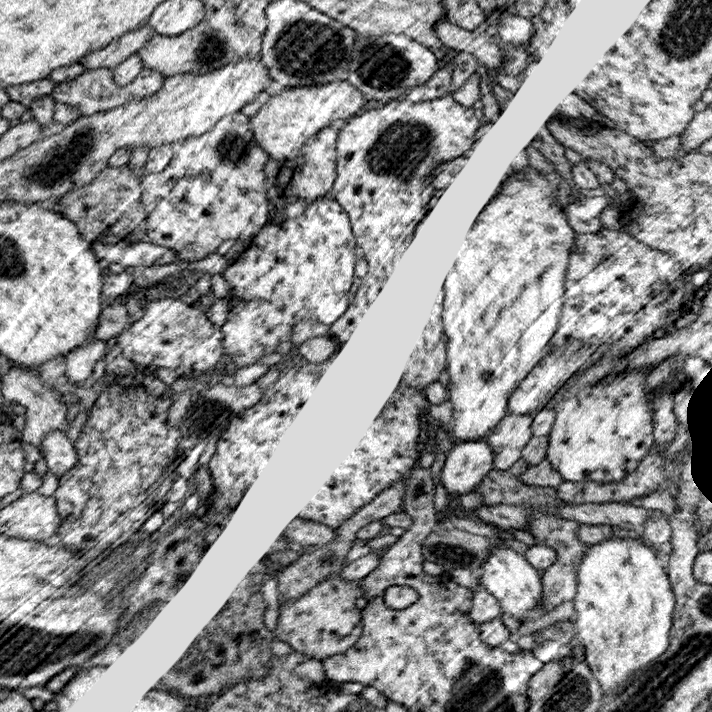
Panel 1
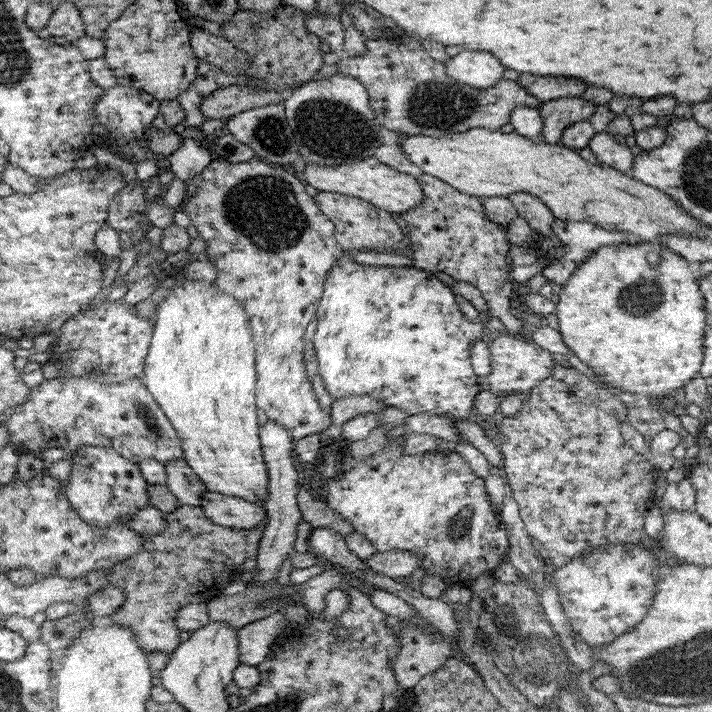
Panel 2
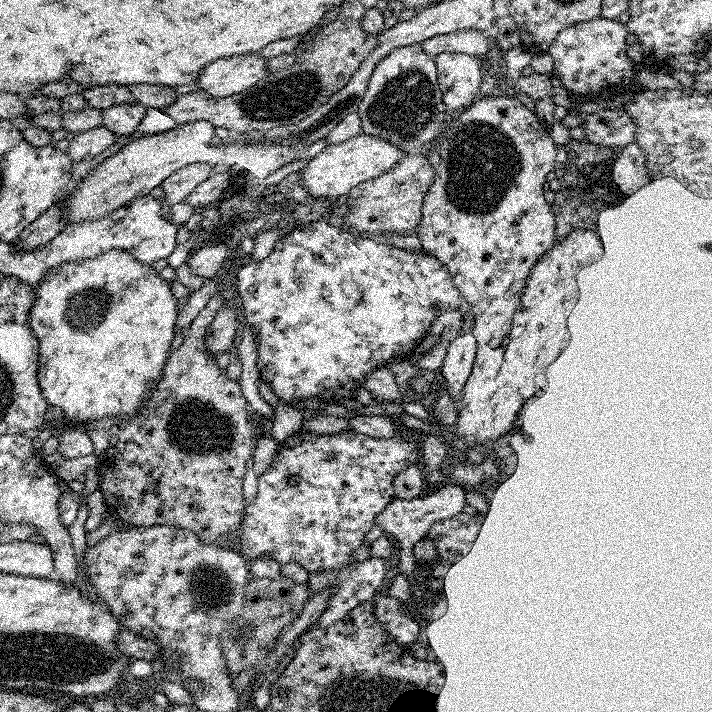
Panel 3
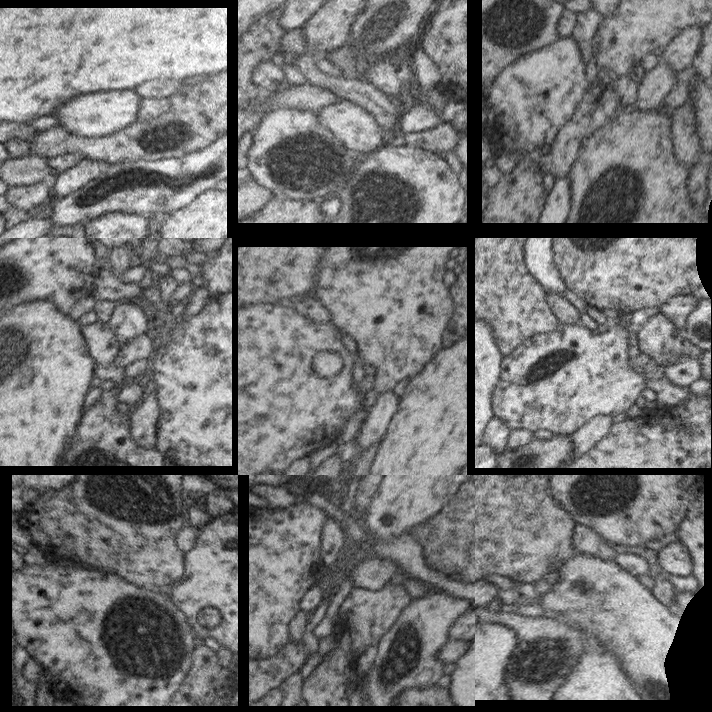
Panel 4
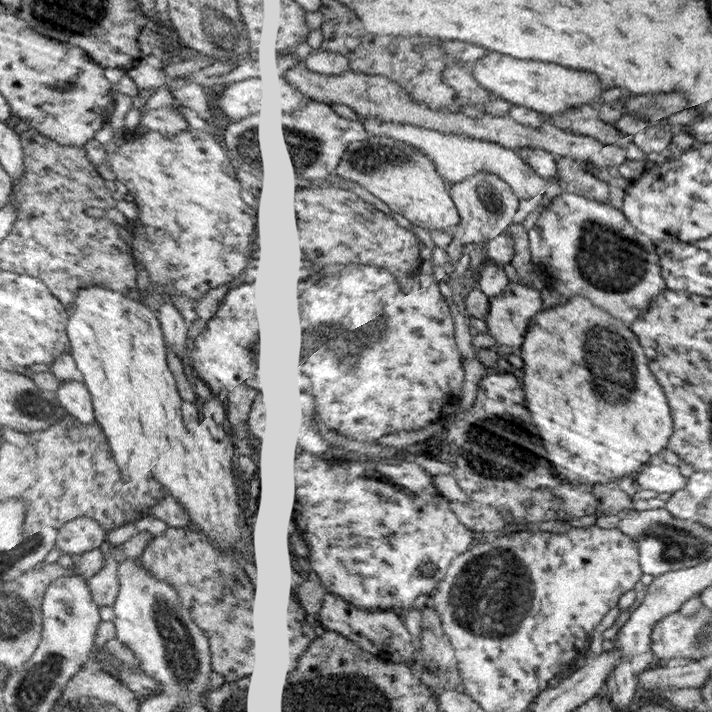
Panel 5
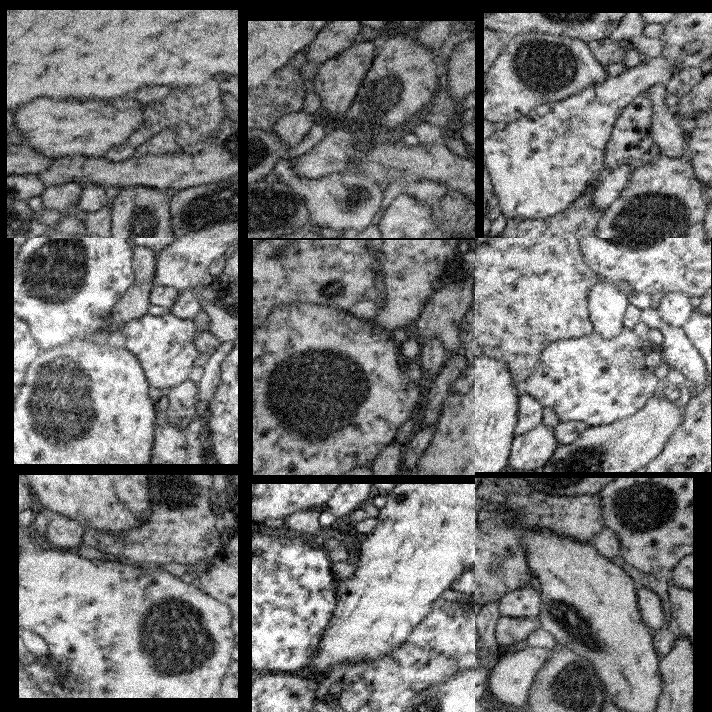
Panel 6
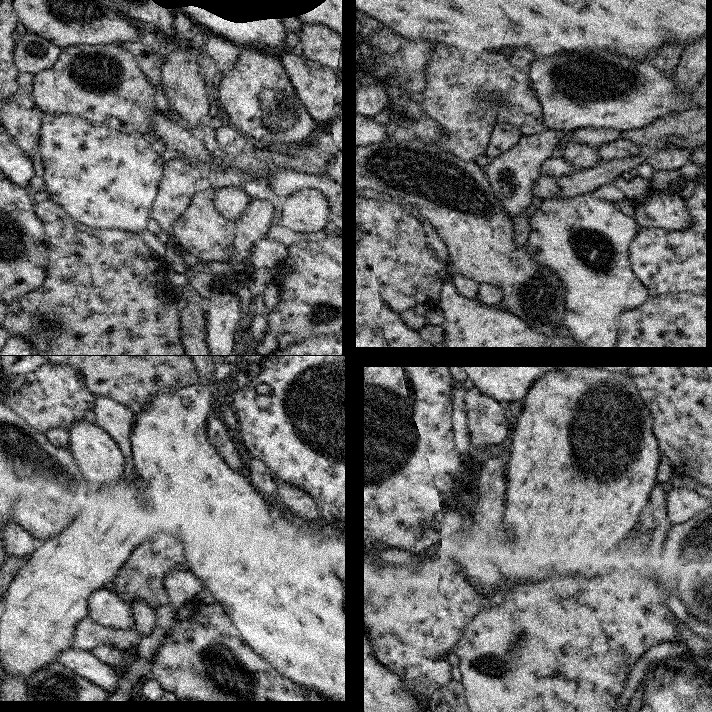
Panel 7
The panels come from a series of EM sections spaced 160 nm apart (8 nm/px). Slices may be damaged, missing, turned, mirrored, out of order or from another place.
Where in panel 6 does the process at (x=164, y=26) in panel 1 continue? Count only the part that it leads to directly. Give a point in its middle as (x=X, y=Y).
(x=90, y=126)

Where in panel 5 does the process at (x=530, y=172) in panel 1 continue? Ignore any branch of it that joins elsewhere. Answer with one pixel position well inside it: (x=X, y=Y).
(x=135, y=396)

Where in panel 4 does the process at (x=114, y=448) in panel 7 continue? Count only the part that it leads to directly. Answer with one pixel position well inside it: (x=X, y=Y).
(x=481, y=460)

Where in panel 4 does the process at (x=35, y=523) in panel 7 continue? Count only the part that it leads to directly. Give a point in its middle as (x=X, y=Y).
(x=481, y=525)

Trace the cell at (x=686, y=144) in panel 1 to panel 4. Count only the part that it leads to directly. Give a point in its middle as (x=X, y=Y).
(x=679, y=54)

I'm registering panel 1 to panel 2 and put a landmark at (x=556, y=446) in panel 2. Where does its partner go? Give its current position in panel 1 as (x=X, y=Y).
(x=142, y=430)

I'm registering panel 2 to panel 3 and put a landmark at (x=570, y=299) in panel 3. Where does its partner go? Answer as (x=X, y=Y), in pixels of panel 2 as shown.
(x=193, y=379)

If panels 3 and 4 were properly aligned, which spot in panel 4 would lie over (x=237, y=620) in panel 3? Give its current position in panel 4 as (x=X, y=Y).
(x=172, y=674)

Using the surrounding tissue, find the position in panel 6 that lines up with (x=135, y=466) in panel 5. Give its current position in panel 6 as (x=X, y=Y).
(x=471, y=525)

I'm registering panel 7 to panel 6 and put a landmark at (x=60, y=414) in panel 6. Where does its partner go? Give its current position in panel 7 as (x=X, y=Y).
(x=608, y=426)

